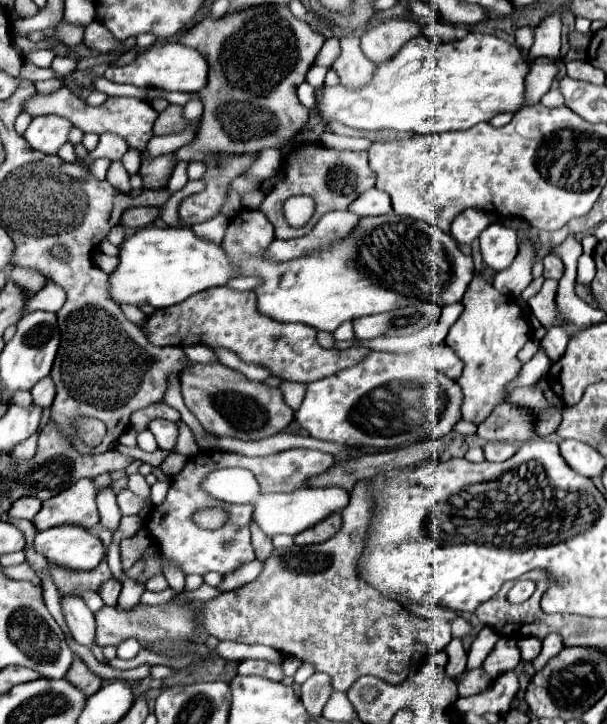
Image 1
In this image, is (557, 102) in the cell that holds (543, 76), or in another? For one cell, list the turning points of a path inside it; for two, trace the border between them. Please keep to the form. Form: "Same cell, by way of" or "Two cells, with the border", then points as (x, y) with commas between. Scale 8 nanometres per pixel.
Two cells, with the border (540, 103), (543, 96), (549, 92), (549, 88), (552, 86), (554, 80), (557, 77)

